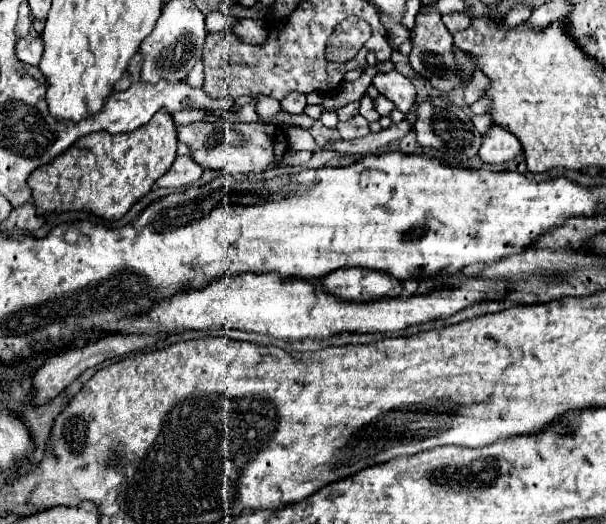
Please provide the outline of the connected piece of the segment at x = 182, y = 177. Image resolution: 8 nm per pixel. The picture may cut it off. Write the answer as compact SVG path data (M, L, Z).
M177 157L173 167L157 181L159 187L183 189L193 185L203 175L203 169L191 157Z

